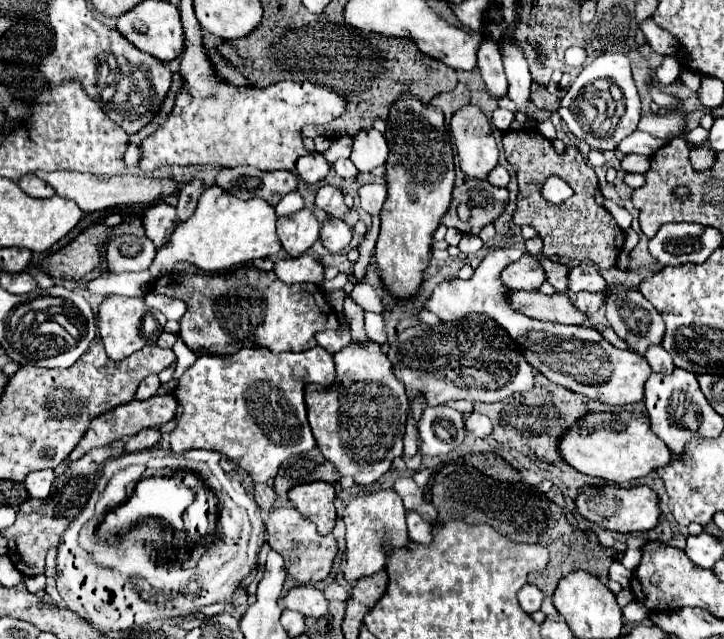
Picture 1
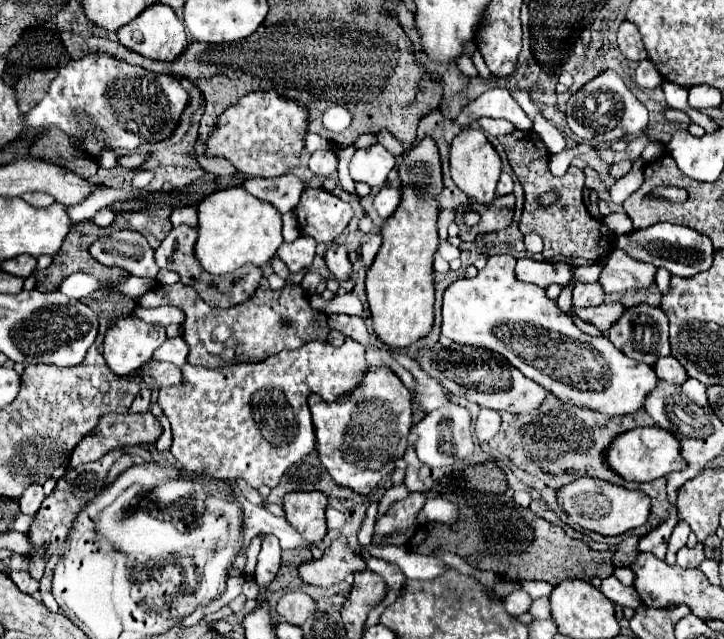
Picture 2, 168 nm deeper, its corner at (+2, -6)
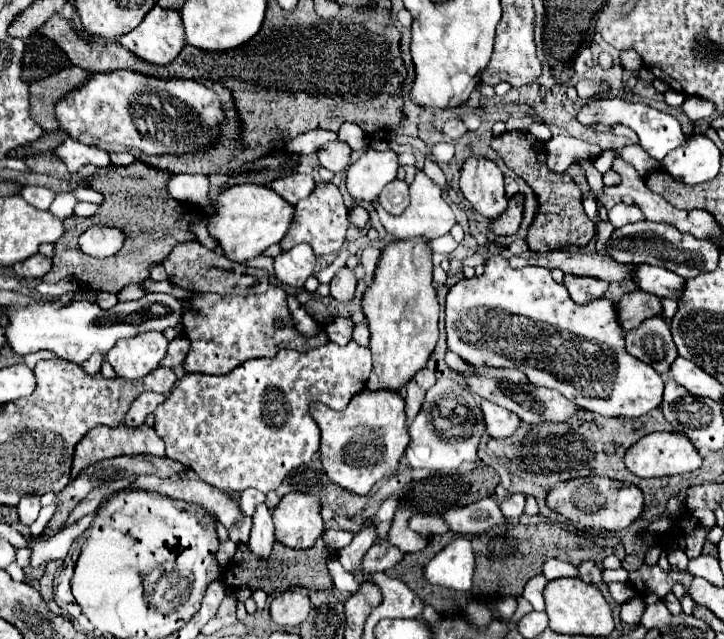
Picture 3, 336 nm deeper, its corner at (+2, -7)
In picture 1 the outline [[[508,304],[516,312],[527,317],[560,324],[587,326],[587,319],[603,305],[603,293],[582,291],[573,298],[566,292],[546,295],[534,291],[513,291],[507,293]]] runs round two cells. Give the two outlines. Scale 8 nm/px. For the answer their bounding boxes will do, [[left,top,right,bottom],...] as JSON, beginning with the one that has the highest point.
[[507,290,588,325],[571,291,603,317]]

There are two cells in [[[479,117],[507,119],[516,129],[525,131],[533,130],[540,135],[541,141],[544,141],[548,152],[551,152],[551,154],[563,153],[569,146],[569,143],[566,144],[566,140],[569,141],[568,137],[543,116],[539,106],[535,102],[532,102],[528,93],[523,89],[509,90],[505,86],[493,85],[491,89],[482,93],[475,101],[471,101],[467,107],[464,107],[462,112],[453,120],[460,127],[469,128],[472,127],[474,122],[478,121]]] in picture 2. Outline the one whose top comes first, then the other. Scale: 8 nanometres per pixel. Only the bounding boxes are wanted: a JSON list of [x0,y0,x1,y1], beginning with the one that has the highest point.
[[453,85,533,130],[510,89,569,154]]

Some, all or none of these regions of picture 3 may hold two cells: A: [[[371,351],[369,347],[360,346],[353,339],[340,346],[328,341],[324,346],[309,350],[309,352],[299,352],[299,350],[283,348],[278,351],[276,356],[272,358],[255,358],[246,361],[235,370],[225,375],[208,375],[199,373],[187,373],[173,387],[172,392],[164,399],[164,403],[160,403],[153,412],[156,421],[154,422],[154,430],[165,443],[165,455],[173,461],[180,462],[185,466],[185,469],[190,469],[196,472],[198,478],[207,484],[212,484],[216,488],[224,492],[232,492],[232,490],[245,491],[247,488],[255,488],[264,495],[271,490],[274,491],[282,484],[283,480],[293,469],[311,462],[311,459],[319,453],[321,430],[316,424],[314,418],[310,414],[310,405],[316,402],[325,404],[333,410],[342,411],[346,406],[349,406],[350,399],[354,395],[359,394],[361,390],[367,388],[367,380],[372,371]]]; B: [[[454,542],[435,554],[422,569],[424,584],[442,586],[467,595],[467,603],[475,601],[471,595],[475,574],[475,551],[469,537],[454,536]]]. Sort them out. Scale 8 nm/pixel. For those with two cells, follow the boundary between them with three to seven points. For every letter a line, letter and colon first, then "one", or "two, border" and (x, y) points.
A: one
B: one

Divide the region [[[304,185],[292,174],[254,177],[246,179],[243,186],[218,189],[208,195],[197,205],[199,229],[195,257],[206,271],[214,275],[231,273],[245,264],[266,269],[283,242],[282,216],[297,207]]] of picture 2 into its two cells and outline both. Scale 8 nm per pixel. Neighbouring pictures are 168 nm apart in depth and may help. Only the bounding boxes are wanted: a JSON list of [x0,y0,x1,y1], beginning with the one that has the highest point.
[[243,174,305,214],[195,186,283,274]]

